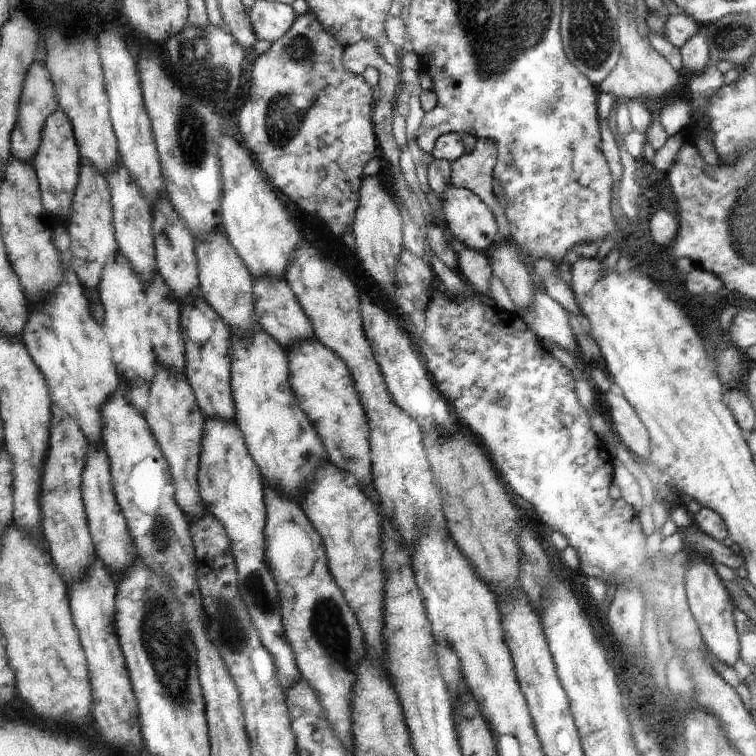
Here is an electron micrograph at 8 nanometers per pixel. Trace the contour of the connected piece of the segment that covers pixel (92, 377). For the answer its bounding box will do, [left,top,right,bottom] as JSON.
[22,224,118,444]

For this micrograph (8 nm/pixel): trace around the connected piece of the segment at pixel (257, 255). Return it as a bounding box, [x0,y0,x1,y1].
[220,136,300,279]

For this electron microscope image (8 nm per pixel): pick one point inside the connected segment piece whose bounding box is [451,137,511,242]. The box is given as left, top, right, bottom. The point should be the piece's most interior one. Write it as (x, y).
(474, 171)

